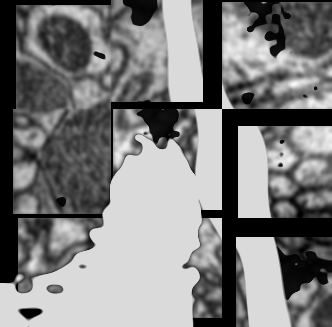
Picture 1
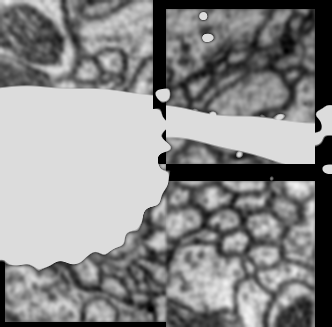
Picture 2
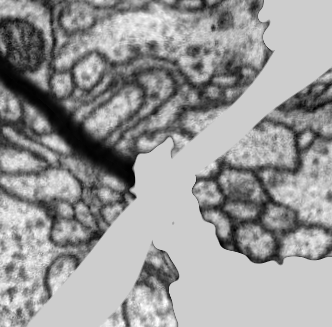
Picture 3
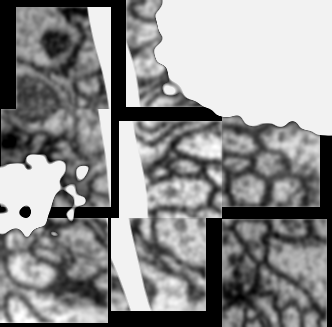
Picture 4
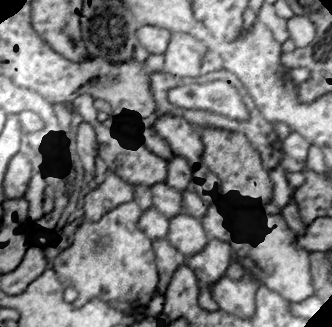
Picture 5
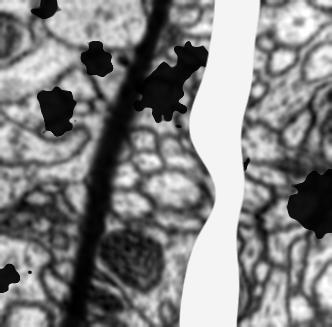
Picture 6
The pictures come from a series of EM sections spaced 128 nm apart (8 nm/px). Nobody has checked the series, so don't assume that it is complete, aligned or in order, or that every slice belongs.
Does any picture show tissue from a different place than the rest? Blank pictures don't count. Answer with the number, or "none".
none

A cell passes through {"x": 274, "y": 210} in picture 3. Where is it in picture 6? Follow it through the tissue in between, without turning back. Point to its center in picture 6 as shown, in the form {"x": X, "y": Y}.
{"x": 173, "y": 153}

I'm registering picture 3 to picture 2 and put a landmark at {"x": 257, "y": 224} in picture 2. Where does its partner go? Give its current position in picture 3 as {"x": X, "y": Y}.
{"x": 265, "y": 241}

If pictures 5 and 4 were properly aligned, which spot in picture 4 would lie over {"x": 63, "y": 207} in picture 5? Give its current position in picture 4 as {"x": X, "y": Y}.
{"x": 100, "y": 263}

